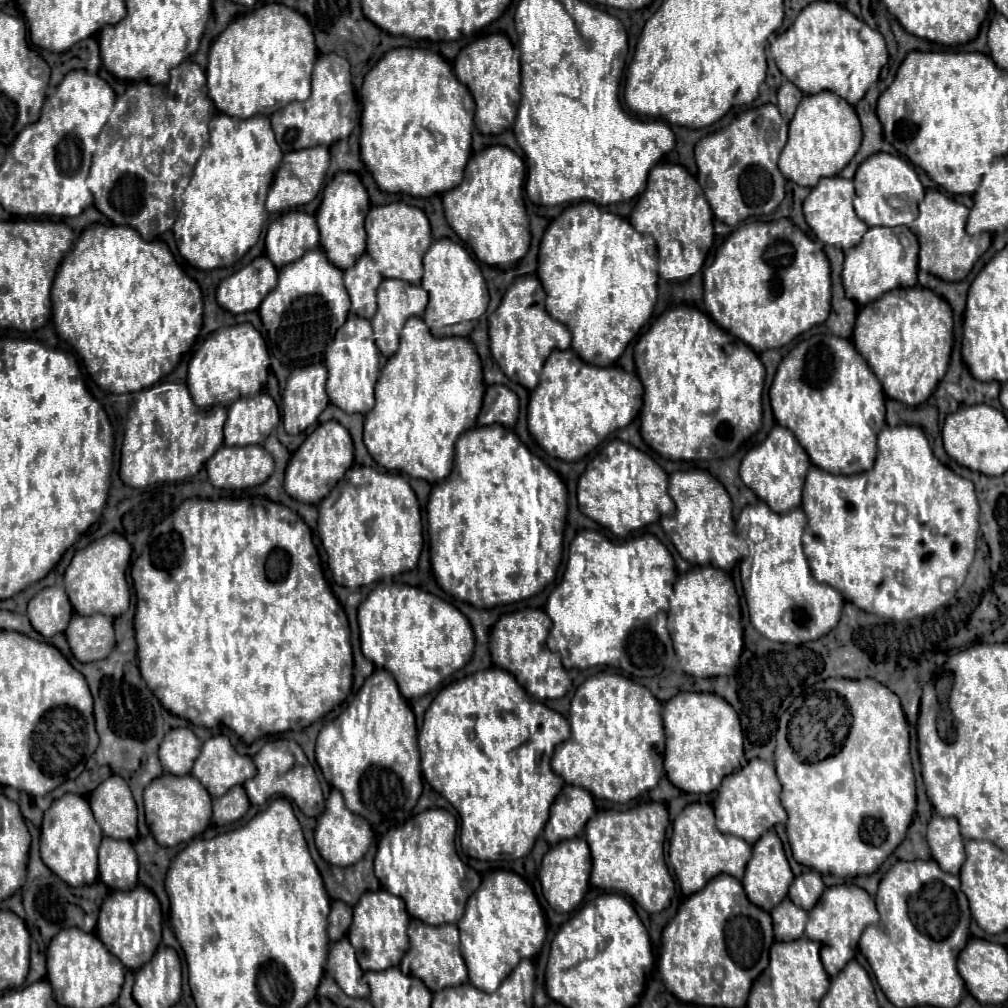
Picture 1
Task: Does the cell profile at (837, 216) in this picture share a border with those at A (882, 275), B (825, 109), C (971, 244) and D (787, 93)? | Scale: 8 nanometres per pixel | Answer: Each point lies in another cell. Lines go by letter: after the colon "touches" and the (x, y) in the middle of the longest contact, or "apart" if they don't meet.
A: touches (860, 242)
B: touches (822, 178)
C: apart
D: apart

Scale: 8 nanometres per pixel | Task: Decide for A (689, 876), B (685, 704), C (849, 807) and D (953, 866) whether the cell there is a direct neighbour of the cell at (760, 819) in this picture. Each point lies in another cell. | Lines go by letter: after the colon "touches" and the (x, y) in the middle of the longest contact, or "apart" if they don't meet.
A: touches (733, 834)
B: touches (730, 774)
C: touches (780, 791)
D: apart

